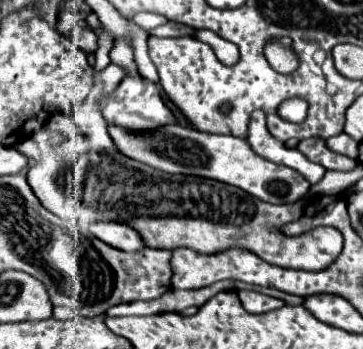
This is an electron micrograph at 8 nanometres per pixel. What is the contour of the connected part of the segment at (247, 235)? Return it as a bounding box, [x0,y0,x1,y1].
[28,121,342,271]

